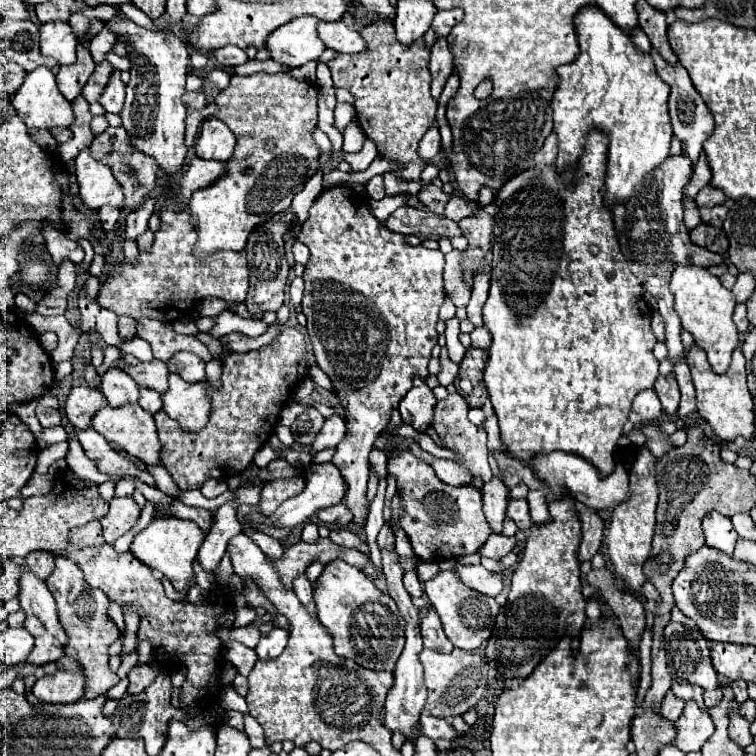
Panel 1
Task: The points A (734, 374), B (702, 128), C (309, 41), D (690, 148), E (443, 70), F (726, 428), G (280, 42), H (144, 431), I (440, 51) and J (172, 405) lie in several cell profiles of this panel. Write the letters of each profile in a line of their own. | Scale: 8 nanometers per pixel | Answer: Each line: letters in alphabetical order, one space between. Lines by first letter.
A F
B D
C G
E I
H
J

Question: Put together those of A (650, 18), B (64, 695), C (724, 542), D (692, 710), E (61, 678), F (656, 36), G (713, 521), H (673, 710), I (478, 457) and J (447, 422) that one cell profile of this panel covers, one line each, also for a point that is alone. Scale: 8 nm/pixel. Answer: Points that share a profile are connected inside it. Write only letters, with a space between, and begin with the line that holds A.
A F
B E
C G
D
H
I J

